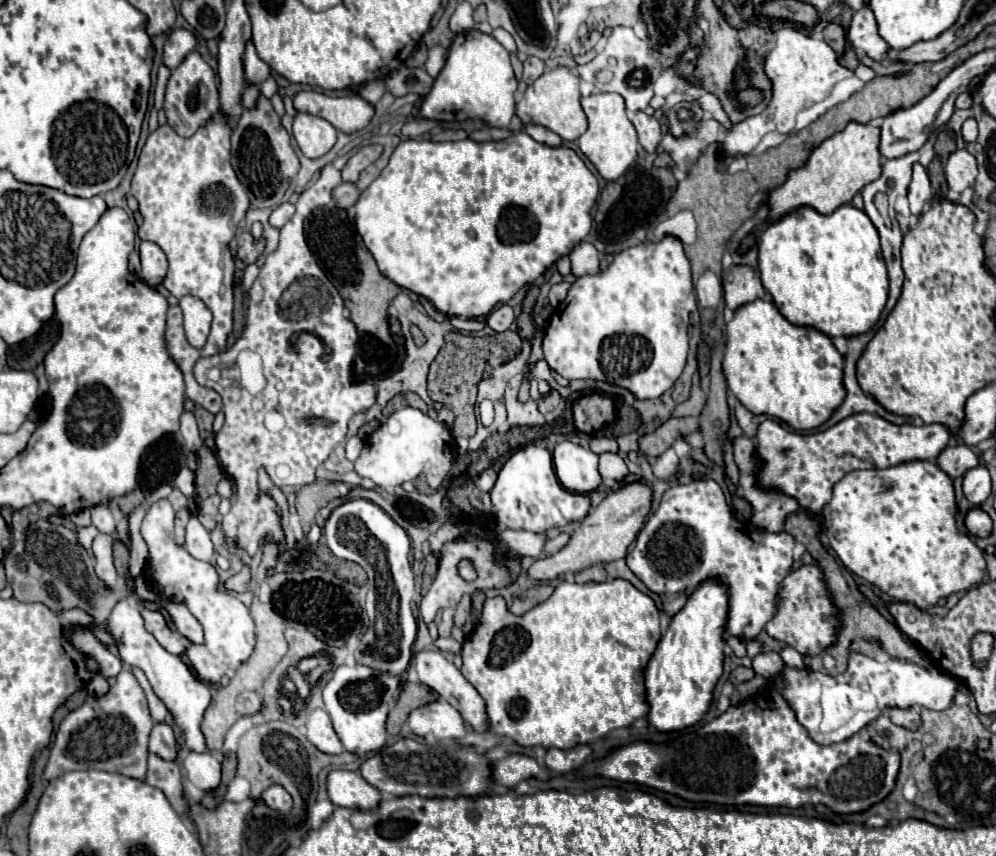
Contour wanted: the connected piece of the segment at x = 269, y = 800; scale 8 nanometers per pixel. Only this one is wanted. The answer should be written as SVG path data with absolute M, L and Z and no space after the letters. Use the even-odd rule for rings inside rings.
M280 785L268 787L262 797L264 797L266 805L270 805L272 809L278 809L278 811L282 811L282 813L288 813L290 807L292 807L292 797L290 797Z

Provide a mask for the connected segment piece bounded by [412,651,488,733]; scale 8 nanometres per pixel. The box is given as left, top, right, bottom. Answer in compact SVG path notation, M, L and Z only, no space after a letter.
M418 651L414 653L414 671L420 679L420 683L428 685L432 691L436 691L444 701L448 701L452 707L460 711L464 721L476 731L476 733L486 733L488 731L488 721L484 715L484 701L480 699L478 691L462 677L462 673L454 667L452 661L448 661L440 651Z

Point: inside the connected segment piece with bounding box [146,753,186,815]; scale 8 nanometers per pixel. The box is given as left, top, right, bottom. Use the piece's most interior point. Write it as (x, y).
(166, 775)

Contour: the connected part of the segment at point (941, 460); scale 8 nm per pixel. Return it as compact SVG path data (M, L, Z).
M956 445L956 447L946 447L938 459L936 465L952 479L962 477L968 469L978 465L978 457L972 453L970 447L966 445Z

